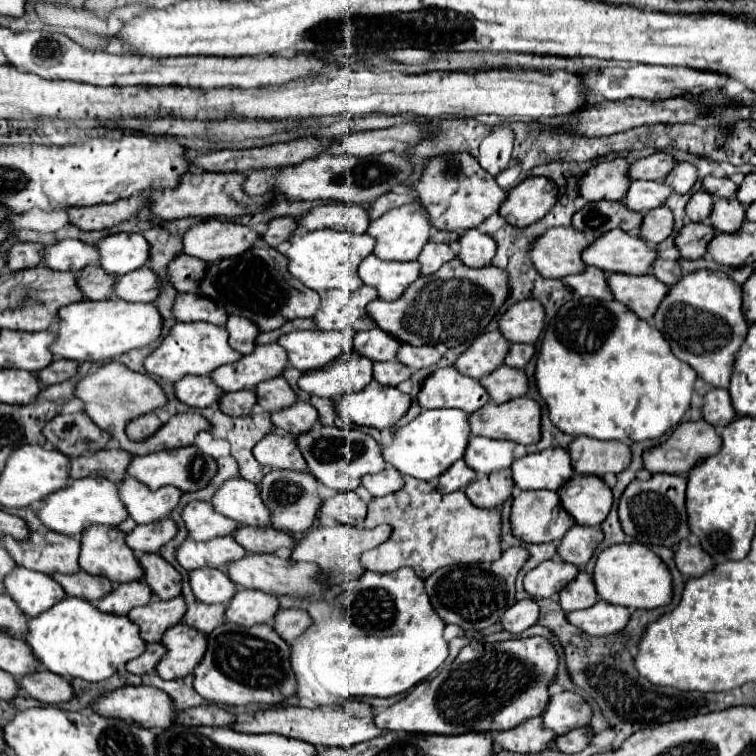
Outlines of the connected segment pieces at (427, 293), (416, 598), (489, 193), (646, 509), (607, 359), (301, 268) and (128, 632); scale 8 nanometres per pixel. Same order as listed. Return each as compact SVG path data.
M458 258L446 262L436 274L420 276L404 292L404 296L394 302L370 302L368 314L384 332L398 336L398 340L412 346L446 344L448 348L452 348L458 344L470 344L476 338L476 324L478 336L484 334L484 328L492 322L500 306L506 302L510 292L508 274L496 266L468 268Z
M398 568L388 574L366 572L360 580L360 590L350 590L344 598L344 606L326 620L314 622L296 646L296 662L302 670L302 682L318 682L330 694L342 698L364 698L364 696L396 696L424 678L428 678L448 656L448 642L444 640L444 620L434 612L430 598L424 588L424 580L418 578L410 568Z
M444 154L432 158L424 168L422 178L414 184L414 188L422 204L430 212L432 226L438 230L452 232L462 232L480 226L486 218L498 214L500 204L508 196L470 154Z
M654 474L650 480L634 480L628 484L620 498L618 516L622 528L634 540L648 544L648 546L668 546L674 548L678 542L690 536L688 528L688 514L686 514L686 476L676 474Z
M576 298L576 302L574 300L566 302L546 326L542 348L540 348L538 362L536 362L536 386L538 386L542 398L548 404L550 420L554 422L554 426L558 426L562 432L566 432L570 436L590 436L590 438L596 438L596 440L620 440L624 444L632 444L632 442L640 442L640 440L648 440L648 438L650 440L662 438L668 430L678 426L682 416L690 408L690 398L692 398L692 392L694 392L696 378L698 378L696 372L672 354L670 344L664 340L664 336L656 328L650 322L638 318L630 308L626 308L618 300L604 302L604 300L594 300L594 298Z
M296 230L296 234L290 238L290 250L286 252L290 260L290 274L308 288L316 290L320 296L326 296L330 290L342 290L346 294L352 294L354 290L366 286L358 276L360 262L372 254L376 246L376 240L368 234L350 234L340 230L314 230L304 232Z
M70 596L48 612L28 620L26 642L46 670L68 676L68 680L82 678L86 682L102 682L110 678L122 670L126 662L138 658L146 648L144 640L140 640L138 626L126 616L100 612L92 602Z

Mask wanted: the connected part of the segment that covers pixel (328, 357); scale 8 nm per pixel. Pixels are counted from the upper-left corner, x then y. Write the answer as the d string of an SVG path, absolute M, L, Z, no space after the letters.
M352 328L344 332L322 332L322 330L296 330L278 340L288 352L288 364L308 372L326 366L342 354L342 340L354 336Z

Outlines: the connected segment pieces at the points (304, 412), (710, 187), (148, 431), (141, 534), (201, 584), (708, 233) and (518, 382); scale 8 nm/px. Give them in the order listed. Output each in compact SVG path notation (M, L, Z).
M300 402L286 410L274 412L272 422L276 428L282 428L294 436L300 436L304 432L310 432L310 428L318 422L318 410L308 402Z
M708 176L702 180L706 192L710 192L716 200L718 198L732 198L738 190L738 184L734 184L730 178L716 178L716 176Z
M146 414L146 416L142 416L142 418L132 420L132 422L126 426L126 434L128 434L130 440L146 440L146 438L150 438L160 426L162 426L162 422L158 420L156 414Z
M164 518L156 526L136 526L130 534L126 534L126 544L140 556L150 552L160 552L160 548L170 542L178 534L178 526L174 520Z
M216 568L192 570L190 586L194 596L198 596L204 604L228 604L228 600L236 594L236 584L224 570Z
M686 224L676 236L676 246L682 252L682 258L698 260L706 254L710 240L716 236L716 230L710 224Z
M500 366L498 370L482 378L480 384L488 388L488 394L496 404L508 402L518 396L526 396L528 392L526 372L518 368L510 368L510 366Z

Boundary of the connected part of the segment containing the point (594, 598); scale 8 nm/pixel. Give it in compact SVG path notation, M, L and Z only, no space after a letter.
M580 572L562 592L560 592L560 604L566 612L590 608L598 602L598 592L594 588L594 580L590 574Z

